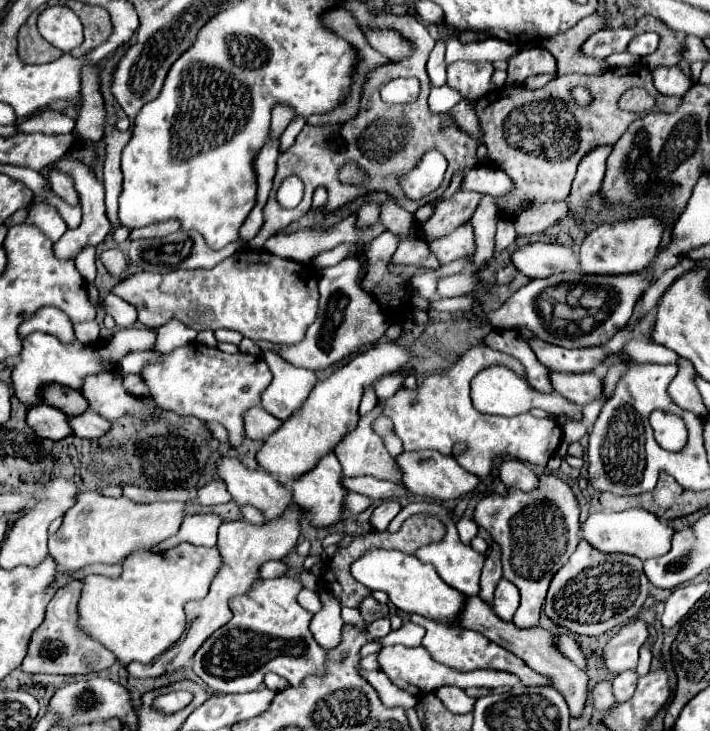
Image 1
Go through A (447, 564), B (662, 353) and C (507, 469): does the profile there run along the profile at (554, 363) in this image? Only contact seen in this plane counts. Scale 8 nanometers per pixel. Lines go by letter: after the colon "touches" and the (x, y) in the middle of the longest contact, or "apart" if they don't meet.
A: apart
B: touches (627, 342)
C: apart

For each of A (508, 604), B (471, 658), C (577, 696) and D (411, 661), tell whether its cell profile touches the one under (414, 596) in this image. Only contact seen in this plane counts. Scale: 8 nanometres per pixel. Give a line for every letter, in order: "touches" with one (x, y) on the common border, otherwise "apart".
A: apart
B: touches (434, 620)
C: touches (462, 612)
D: apart

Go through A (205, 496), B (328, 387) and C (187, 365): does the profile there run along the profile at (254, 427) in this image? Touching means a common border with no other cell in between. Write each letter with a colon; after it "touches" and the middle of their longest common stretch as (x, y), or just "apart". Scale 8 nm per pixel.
A: apart
B: touches (273, 432)
C: touches (243, 420)

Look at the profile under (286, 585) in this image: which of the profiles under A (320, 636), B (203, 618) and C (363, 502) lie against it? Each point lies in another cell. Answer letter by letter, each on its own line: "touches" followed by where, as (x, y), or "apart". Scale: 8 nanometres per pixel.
A: touches (314, 637)
B: touches (228, 621)
C: apart

